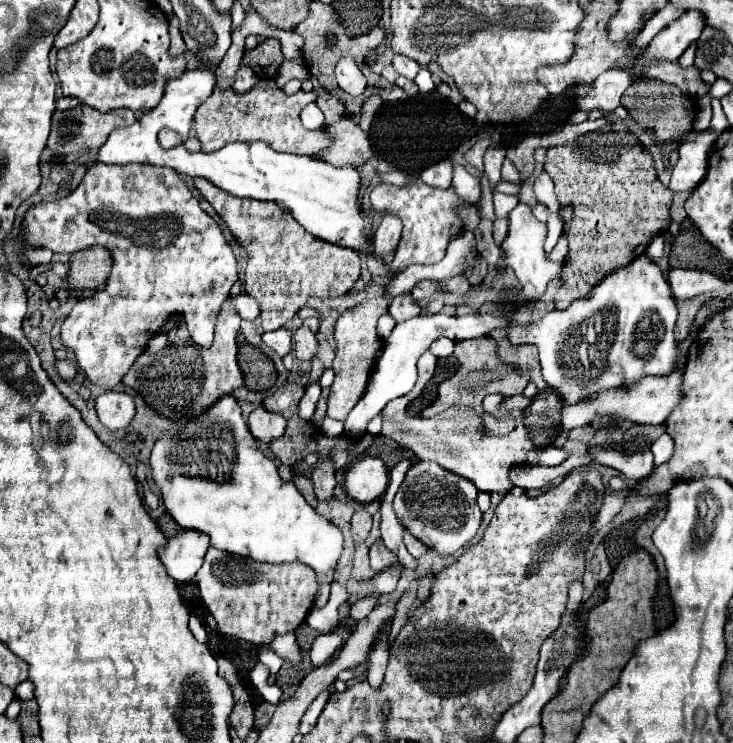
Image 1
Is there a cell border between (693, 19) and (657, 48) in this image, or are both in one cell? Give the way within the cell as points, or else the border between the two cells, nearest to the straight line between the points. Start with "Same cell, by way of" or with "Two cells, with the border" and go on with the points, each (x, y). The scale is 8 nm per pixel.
Same cell, by way of (675, 31)

